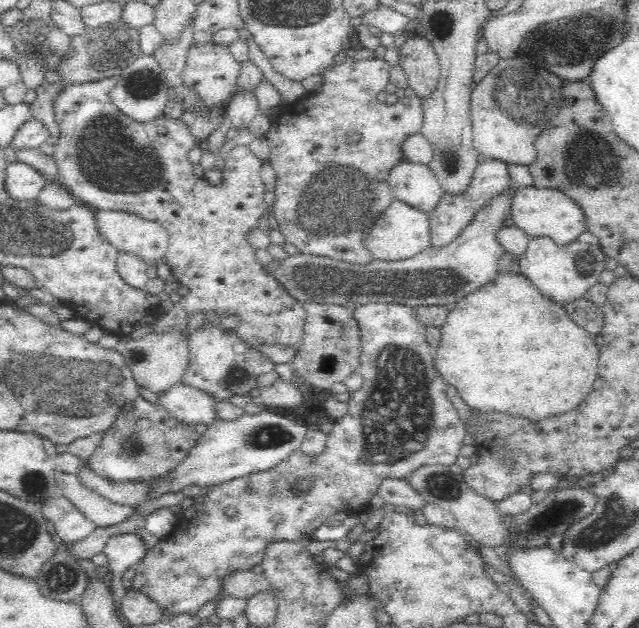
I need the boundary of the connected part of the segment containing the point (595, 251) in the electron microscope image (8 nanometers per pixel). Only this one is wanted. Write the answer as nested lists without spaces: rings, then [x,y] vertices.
[[[543,236],[529,239],[519,262],[520,271],[530,277],[537,289],[549,293],[555,301],[566,304],[584,299],[589,288],[599,282],[599,276],[604,270],[604,253],[599,245],[577,240],[559,245],[552,237]]]

